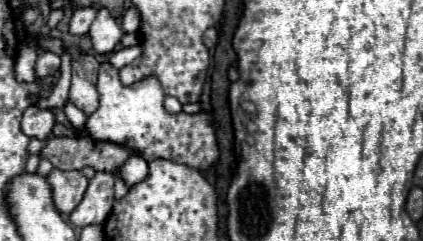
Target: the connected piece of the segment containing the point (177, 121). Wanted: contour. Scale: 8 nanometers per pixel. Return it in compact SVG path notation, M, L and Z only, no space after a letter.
M106 62L98 70L96 88L100 94L100 106L86 120L86 132L92 140L128 146L142 154L148 162L166 158L198 170L208 170L218 160L218 144L210 114L168 114L162 104L164 90L156 78L150 76L132 86L122 86L118 70Z

